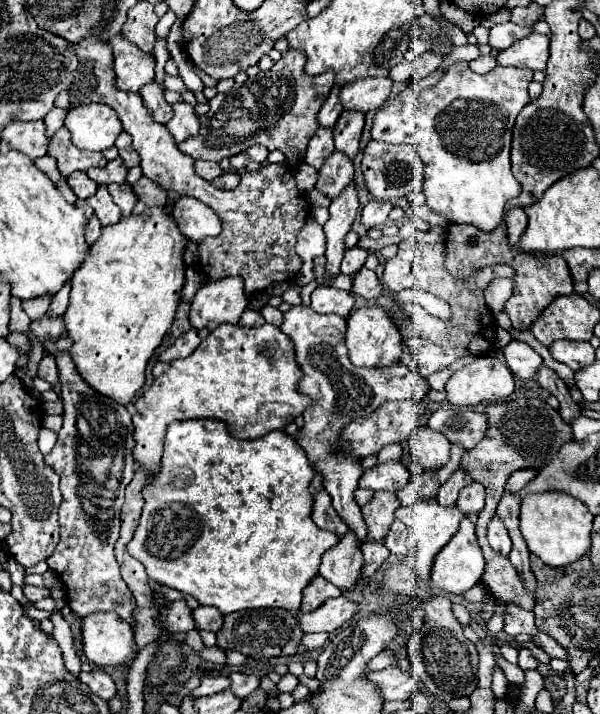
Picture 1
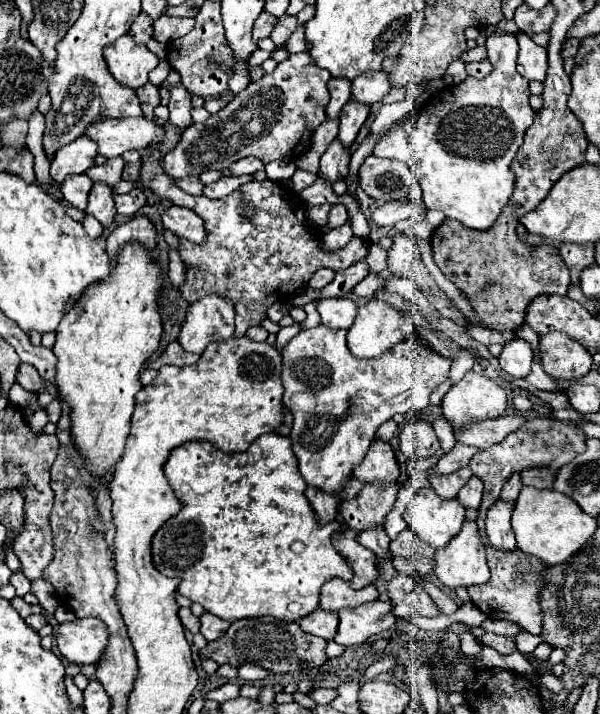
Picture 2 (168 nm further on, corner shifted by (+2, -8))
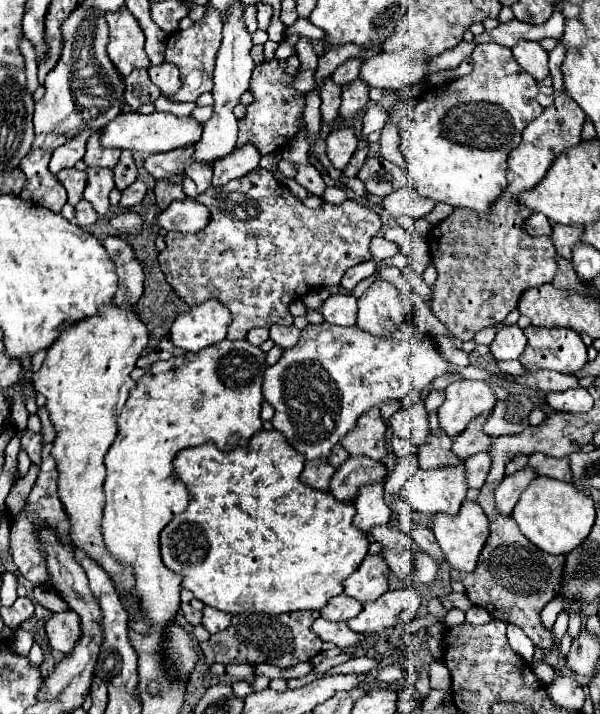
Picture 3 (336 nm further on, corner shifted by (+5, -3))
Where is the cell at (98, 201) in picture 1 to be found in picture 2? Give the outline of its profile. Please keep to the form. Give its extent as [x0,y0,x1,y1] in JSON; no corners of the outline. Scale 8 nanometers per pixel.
[86,182,114,228]

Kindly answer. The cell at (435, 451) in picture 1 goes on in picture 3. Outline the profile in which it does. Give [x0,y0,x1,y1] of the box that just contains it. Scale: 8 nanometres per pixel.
[389,403,431,447]

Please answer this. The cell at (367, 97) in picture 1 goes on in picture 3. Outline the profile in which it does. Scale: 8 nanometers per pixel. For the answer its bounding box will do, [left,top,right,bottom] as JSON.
[359,51,429,89]

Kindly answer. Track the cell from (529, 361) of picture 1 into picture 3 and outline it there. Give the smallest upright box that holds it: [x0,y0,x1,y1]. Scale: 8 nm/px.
[491,325,527,361]

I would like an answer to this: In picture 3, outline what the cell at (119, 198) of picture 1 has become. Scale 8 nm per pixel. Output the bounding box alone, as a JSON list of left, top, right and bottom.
[119,179,147,209]

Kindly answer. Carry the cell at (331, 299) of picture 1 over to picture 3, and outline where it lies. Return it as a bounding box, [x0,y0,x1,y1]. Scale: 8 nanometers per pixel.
[317,293,357,327]

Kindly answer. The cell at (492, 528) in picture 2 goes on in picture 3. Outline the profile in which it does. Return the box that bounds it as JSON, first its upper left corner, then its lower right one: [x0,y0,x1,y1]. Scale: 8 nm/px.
[495,467,535,517]

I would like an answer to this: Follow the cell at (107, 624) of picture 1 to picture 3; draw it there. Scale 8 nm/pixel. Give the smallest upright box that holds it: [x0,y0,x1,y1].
[45,611,81,653]

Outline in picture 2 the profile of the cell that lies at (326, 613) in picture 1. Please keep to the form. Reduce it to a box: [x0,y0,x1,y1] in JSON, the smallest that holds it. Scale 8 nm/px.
[334,600,396,646]

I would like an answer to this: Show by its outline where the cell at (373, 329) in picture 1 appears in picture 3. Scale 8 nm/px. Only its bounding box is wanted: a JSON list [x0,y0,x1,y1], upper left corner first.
[357,279,405,337]

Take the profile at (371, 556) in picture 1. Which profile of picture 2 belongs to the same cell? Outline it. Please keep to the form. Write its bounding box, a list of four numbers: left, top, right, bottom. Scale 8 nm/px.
[356,526,390,560]

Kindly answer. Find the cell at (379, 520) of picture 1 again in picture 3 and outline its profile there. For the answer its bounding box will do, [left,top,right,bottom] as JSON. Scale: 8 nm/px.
[331,457,387,501]

